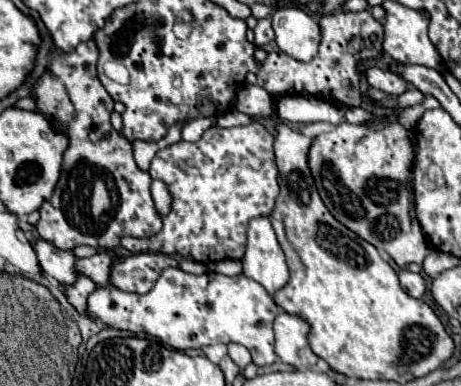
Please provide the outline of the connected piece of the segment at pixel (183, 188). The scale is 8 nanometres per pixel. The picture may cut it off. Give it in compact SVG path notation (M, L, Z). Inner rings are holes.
M251 120L245 126L219 128L211 126L197 142L179 140L171 146L159 150L151 162L149 174L163 180L173 196L173 208L163 218L163 228L149 238L123 238L121 246L133 254L139 252L159 252L173 258L187 258L213 264L219 260L241 260L245 252L245 230L247 222L261 214L271 214L275 200L279 196L279 170L273 154L275 136L259 122Z

